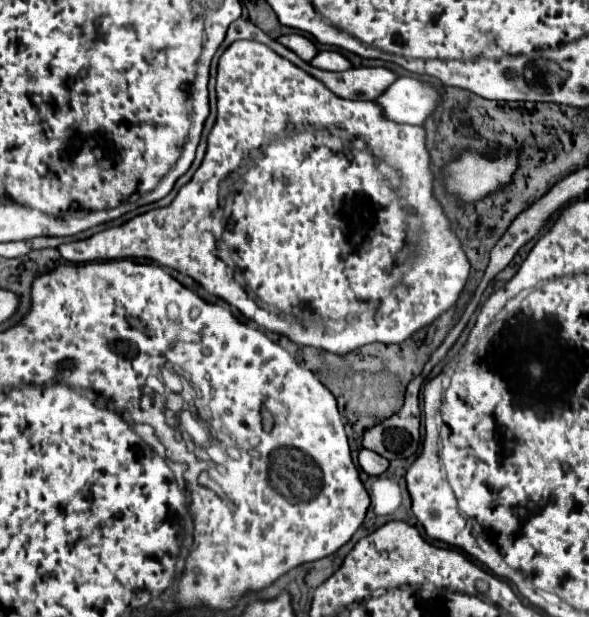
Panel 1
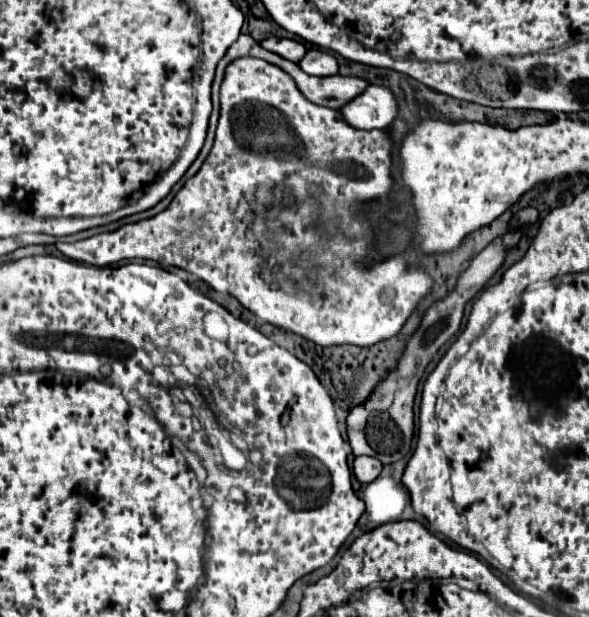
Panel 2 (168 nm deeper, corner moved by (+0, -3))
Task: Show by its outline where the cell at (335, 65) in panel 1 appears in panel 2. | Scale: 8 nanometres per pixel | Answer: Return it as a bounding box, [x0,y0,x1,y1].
[298,49,338,77]

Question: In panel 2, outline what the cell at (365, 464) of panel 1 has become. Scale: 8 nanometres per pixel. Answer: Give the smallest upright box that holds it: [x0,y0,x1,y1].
[354,457,382,483]

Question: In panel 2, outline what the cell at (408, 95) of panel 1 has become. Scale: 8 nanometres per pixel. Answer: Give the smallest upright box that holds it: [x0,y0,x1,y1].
[340,85,398,129]

